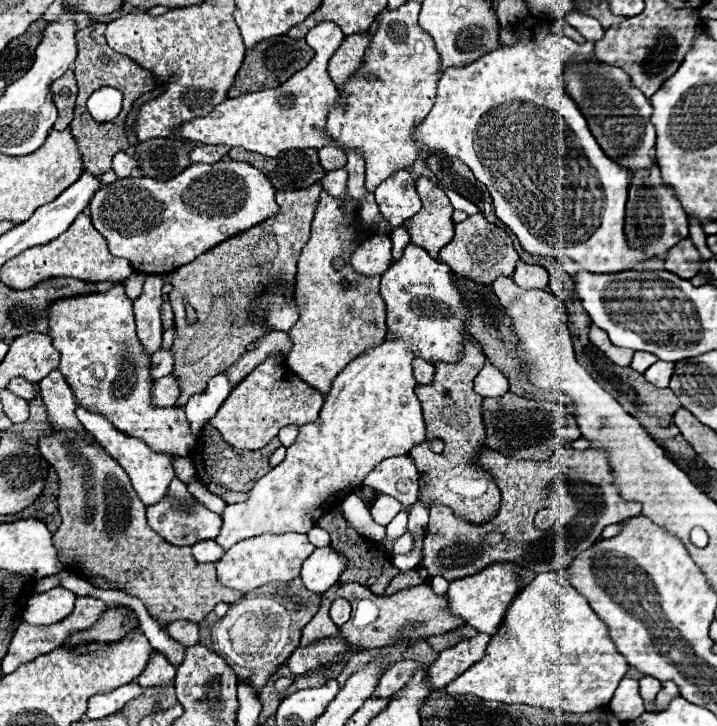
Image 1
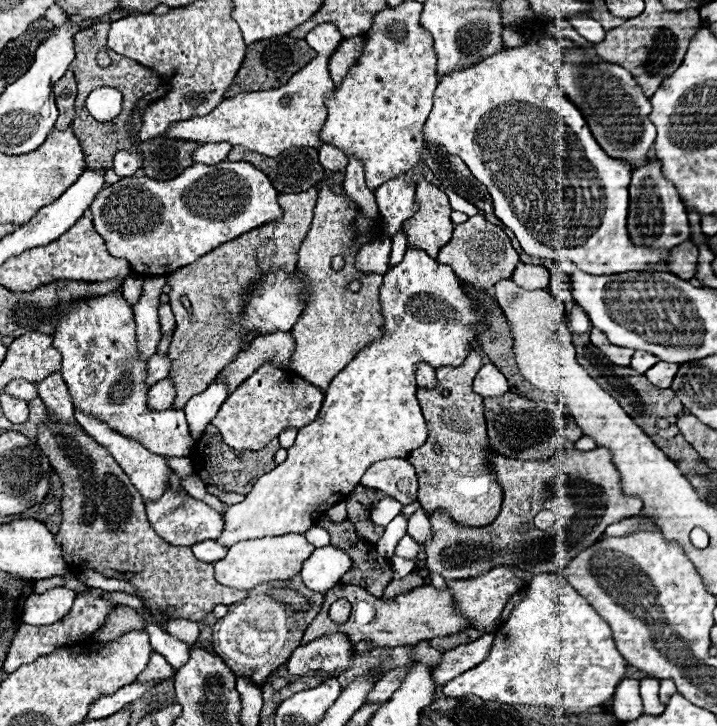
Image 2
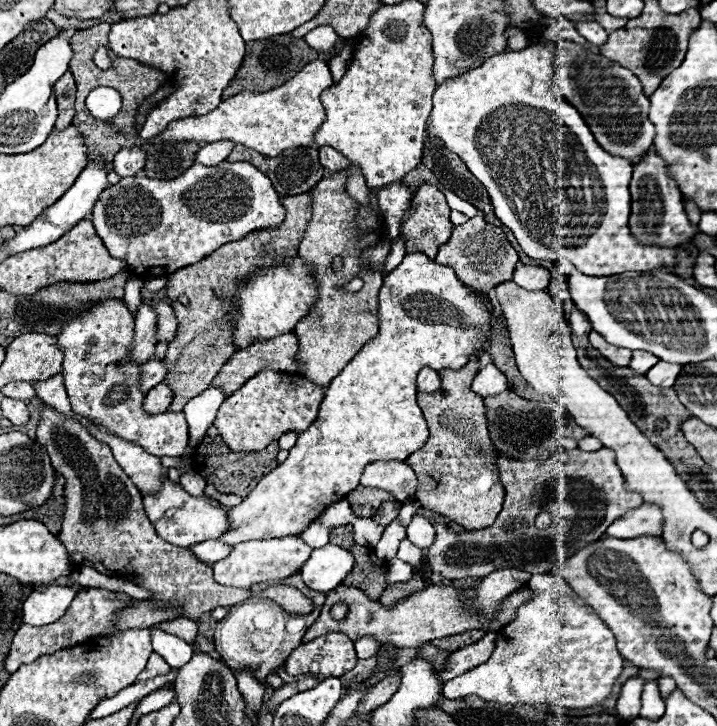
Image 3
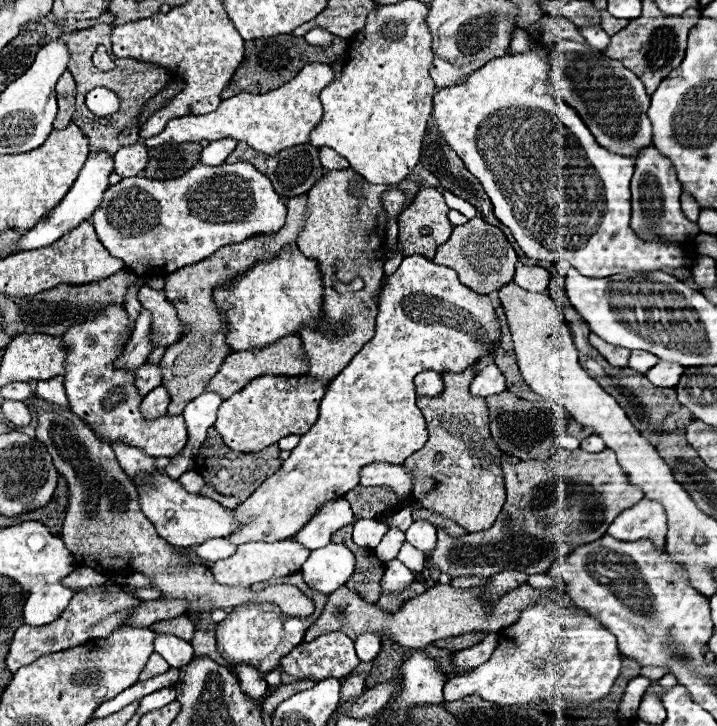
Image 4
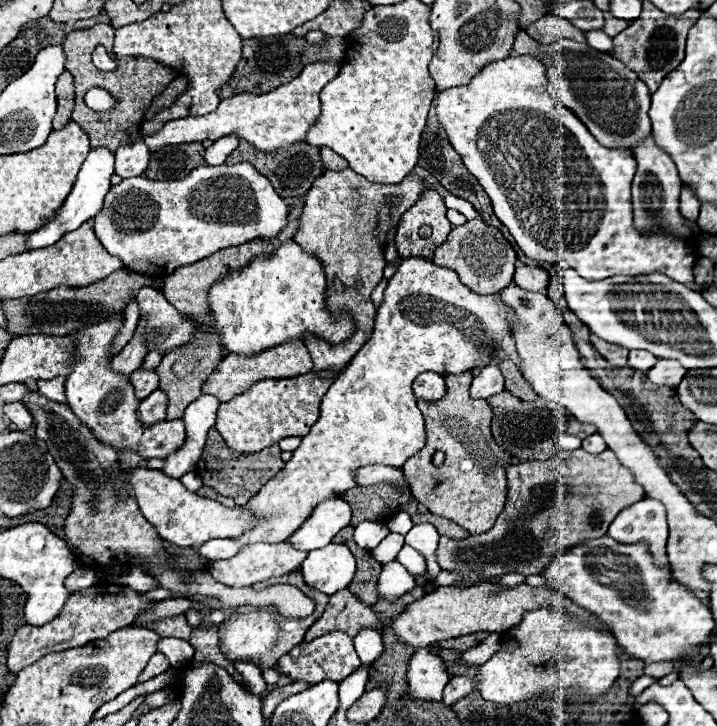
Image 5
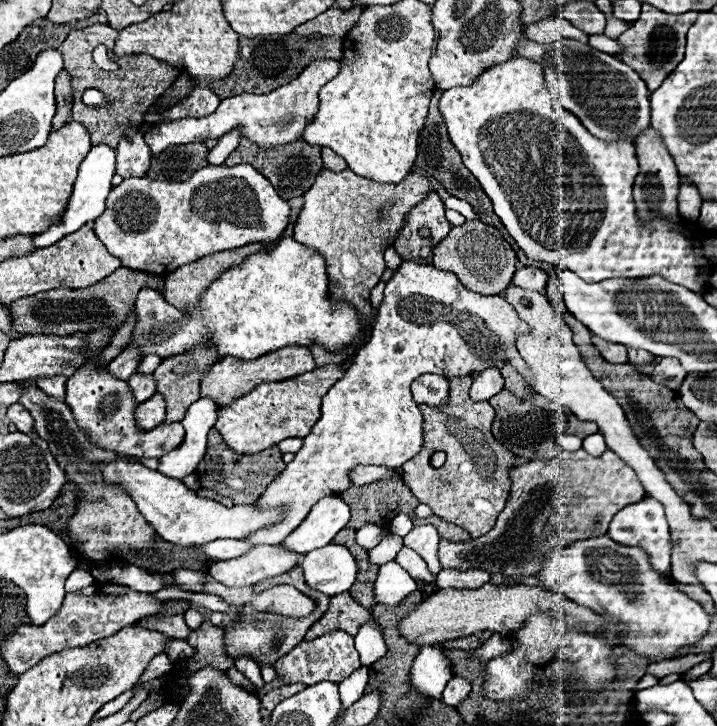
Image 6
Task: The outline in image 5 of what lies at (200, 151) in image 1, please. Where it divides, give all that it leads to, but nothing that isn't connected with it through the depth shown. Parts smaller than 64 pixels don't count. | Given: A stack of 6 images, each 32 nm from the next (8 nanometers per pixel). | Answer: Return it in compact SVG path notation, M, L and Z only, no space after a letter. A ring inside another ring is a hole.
M234 134L216 140L210 148L206 148L206 154L204 154L206 164L208 166L220 166L220 164L224 164L228 154L232 154L232 150L236 150L236 146L238 146L238 136L234 136Z

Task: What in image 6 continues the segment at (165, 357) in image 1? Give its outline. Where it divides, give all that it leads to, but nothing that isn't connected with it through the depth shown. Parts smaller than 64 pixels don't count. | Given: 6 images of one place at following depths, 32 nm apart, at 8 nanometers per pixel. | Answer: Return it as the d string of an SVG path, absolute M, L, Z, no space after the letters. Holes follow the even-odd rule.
M132 374L132 378L128 380L128 386L132 390L132 396L134 396L134 402L136 404L142 404L146 402L148 398L154 396L156 392L156 382L154 382L154 376L148 374L148 376L142 376L142 374Z

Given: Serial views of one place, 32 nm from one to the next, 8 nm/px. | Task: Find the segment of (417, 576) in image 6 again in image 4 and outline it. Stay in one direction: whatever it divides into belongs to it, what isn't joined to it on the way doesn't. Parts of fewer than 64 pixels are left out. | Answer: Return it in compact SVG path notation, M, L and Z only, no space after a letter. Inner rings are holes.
M408 542L402 544L402 548L400 548L400 552L398 552L398 560L400 560L404 566L408 566L414 574L422 574L424 568L426 568L426 558L424 558L424 554L422 554L420 550L416 550L414 546L410 546Z

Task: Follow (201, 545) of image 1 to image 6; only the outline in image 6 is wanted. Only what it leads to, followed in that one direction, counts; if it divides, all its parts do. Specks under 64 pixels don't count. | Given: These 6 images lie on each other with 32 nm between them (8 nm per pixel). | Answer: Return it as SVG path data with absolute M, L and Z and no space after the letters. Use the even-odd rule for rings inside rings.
M218 540L218 542L208 542L208 546L202 546L202 552L216 560L240 558L242 554L248 554L250 550L252 550L252 544L244 540Z

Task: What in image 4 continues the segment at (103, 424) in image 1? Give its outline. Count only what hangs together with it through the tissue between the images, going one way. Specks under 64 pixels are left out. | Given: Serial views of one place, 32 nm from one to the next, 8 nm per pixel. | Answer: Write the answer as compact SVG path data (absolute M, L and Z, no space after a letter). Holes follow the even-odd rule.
M112 444L112 448L116 452L122 470L128 476L136 476L138 472L158 472L158 468L154 468L154 458L142 454L138 448L126 444Z

